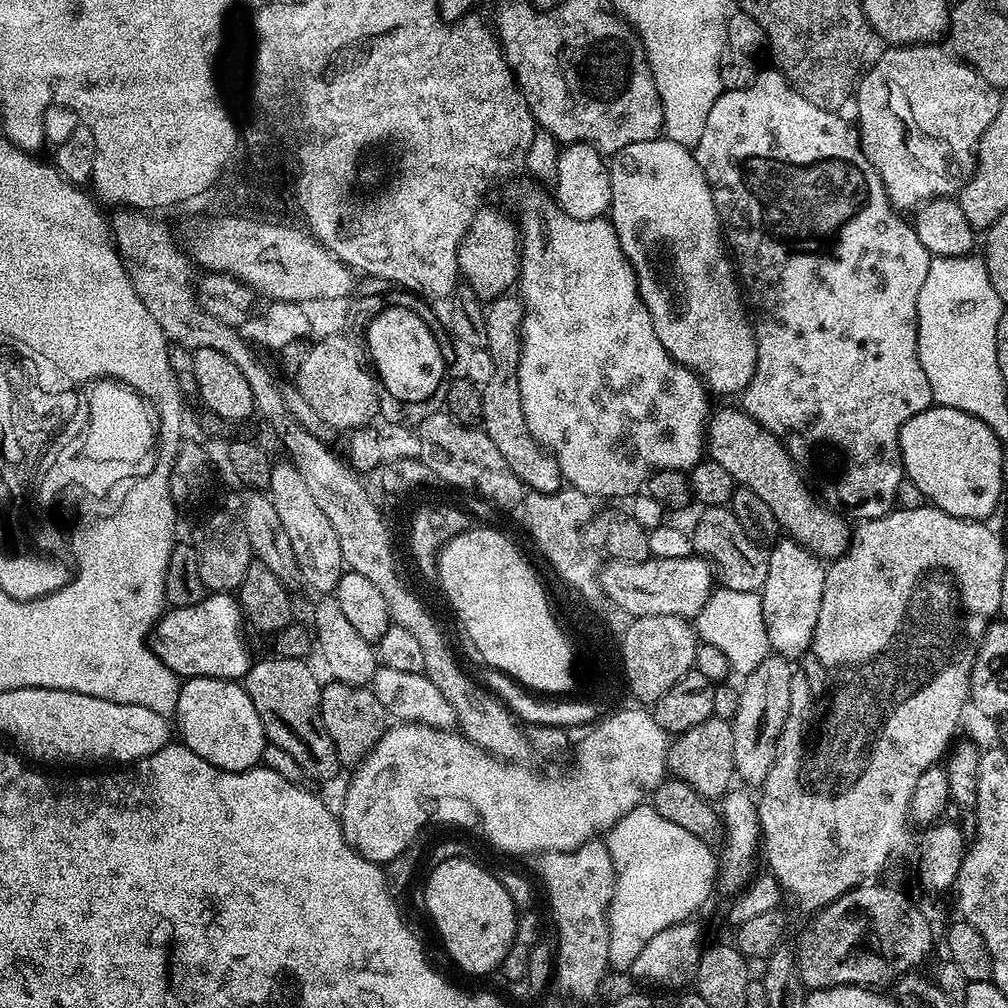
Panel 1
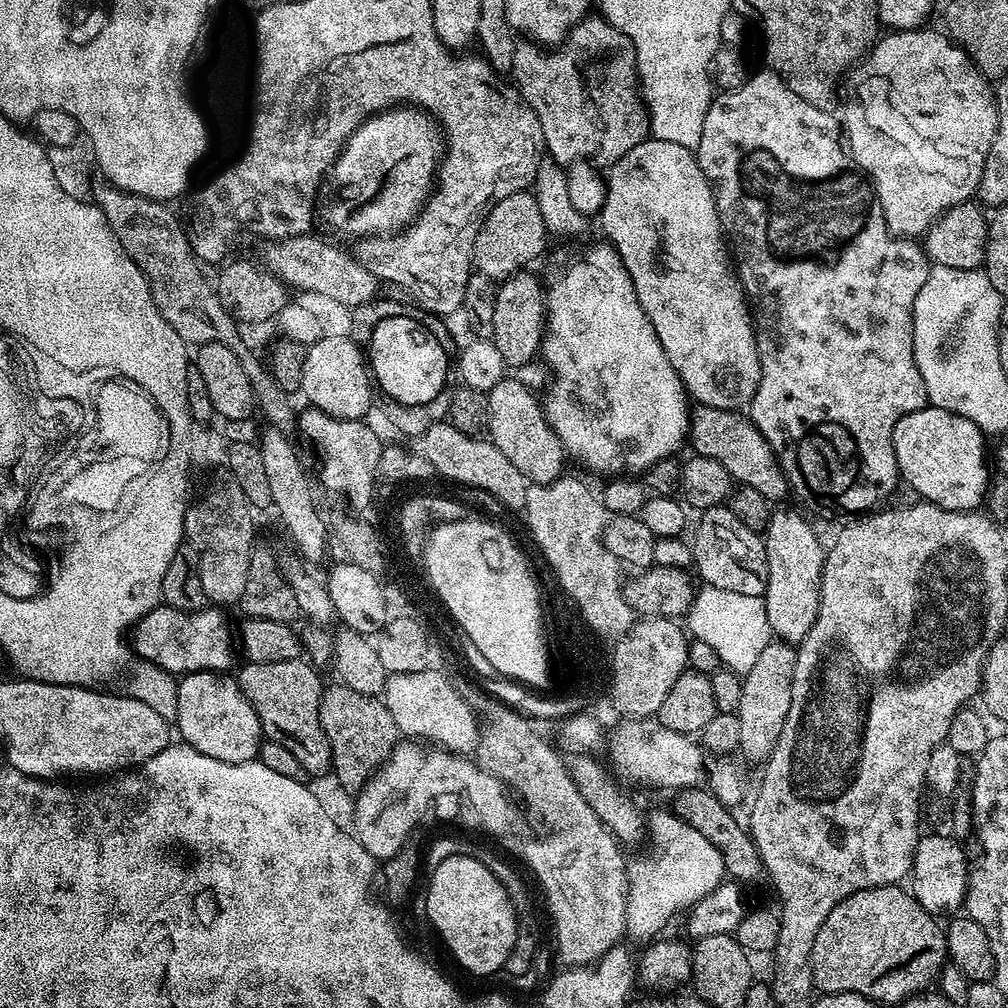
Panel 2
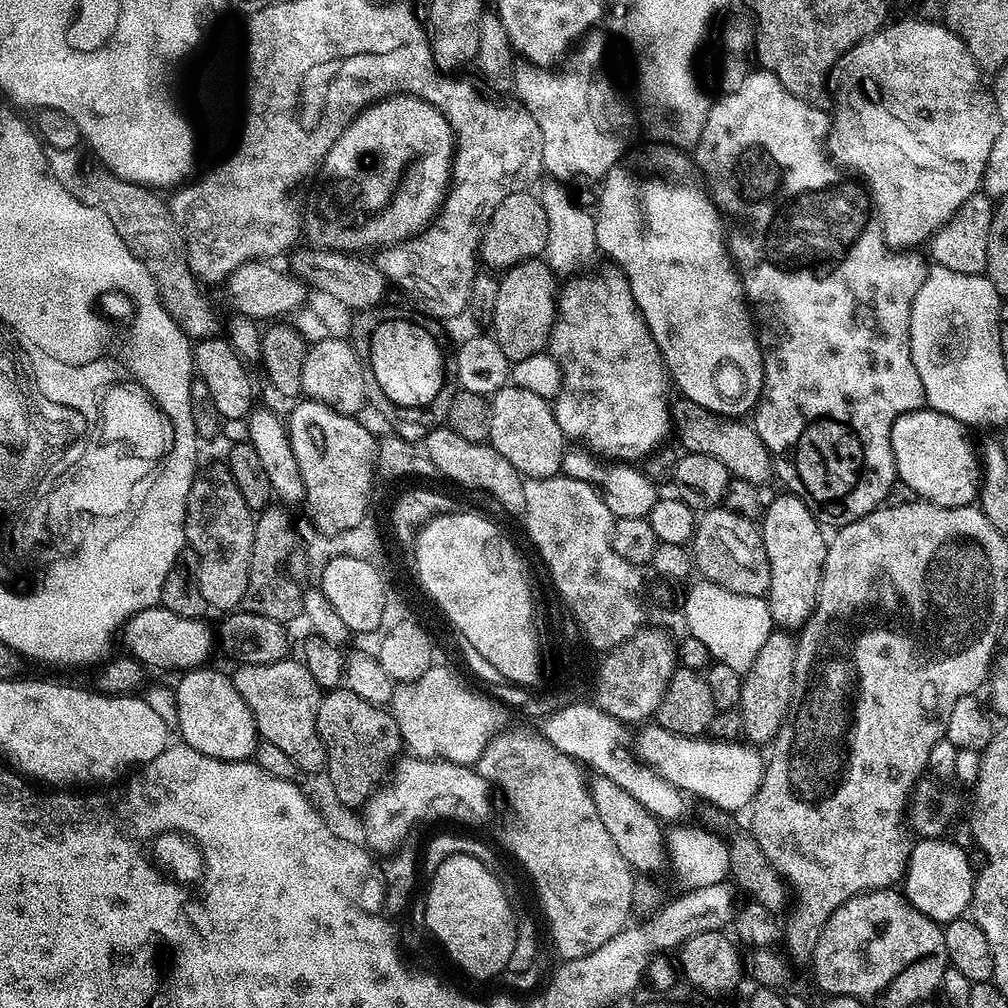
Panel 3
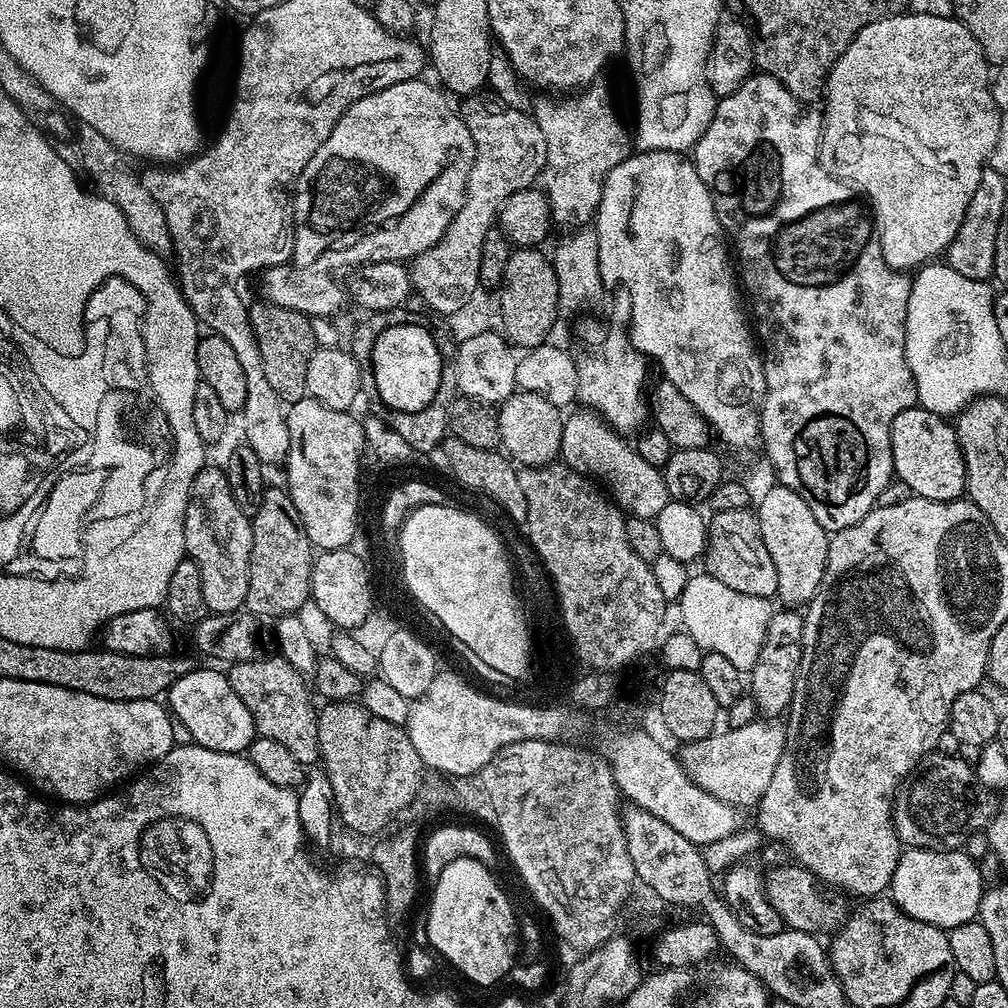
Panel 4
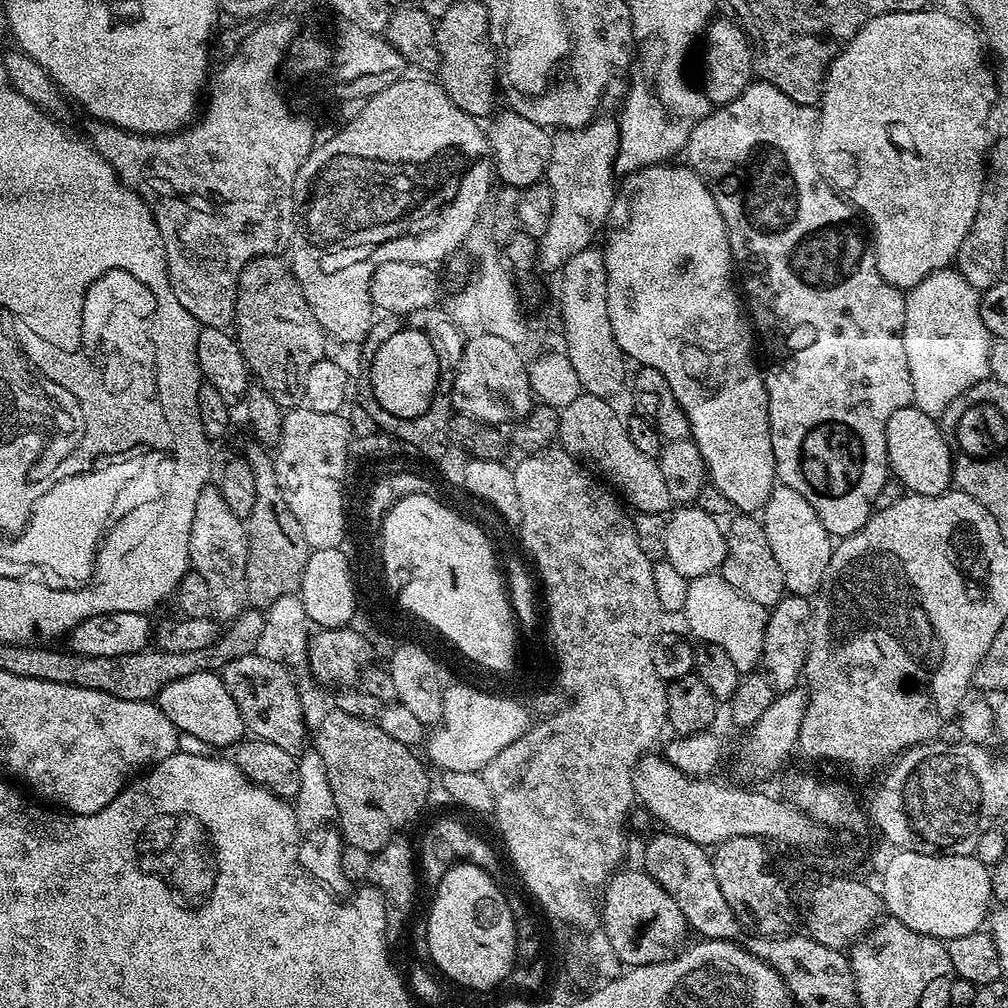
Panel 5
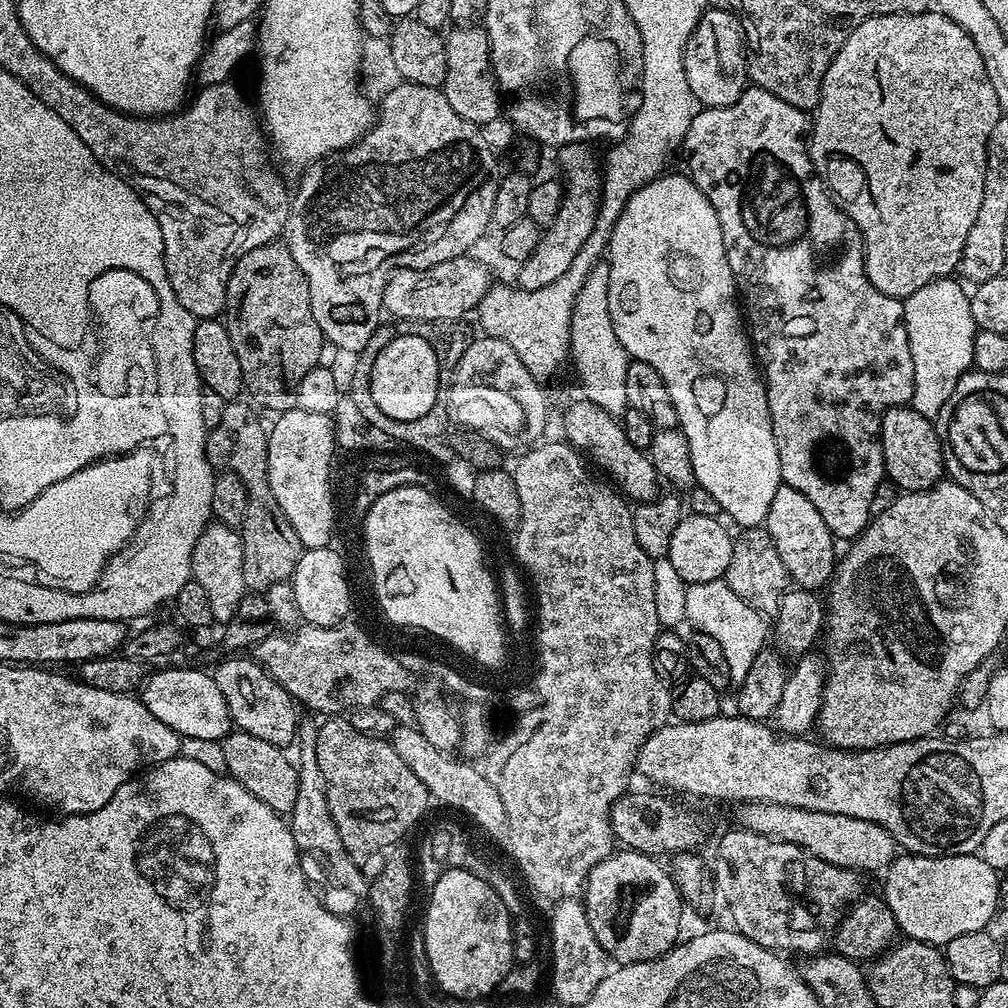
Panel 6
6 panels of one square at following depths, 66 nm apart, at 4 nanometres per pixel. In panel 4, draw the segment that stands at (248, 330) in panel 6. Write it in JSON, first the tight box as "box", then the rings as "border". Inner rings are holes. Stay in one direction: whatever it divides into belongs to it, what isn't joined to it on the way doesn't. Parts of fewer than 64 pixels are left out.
{"box":[250,302,318,405],"border":[[[267,302],[252,304],[250,319],[258,342],[258,354],[262,354],[262,370],[266,370],[266,382],[274,386],[281,400],[289,405],[305,399],[306,366],[317,350],[318,334],[312,329],[312,321],[298,310],[274,306]]]}

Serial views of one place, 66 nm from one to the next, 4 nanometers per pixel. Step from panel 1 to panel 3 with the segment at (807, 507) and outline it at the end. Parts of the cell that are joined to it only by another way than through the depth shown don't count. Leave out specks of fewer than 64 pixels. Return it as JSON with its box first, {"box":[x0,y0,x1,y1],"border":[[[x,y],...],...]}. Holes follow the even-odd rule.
{"box":[670,398,772,486],"border":[[[683,398],[673,399],[670,404],[670,428],[674,436],[676,432],[675,443],[684,452],[710,454],[710,458],[718,458],[718,462],[722,462],[722,466],[726,466],[726,470],[733,477],[760,486],[772,472],[772,458],[755,427],[751,423],[744,423],[748,422],[708,412],[702,406],[698,406],[698,402],[690,402]]]}

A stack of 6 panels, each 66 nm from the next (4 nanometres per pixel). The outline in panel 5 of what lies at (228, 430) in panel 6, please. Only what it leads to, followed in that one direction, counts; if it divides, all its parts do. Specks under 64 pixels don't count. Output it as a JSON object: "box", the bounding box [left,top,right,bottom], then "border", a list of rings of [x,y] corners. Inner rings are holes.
{"box":[242,442,310,610],"border":[[[255,442],[249,444],[248,449],[243,449],[242,455],[250,462],[250,470],[254,470],[256,494],[254,510],[250,510],[246,521],[248,530],[246,590],[248,604],[253,609],[267,610],[271,604],[278,602],[278,598],[291,592],[299,593],[310,549],[306,542],[306,534],[302,534],[298,518],[294,518],[290,506],[286,506],[286,498],[282,498],[282,490],[276,477],[276,465],[269,449]]]}

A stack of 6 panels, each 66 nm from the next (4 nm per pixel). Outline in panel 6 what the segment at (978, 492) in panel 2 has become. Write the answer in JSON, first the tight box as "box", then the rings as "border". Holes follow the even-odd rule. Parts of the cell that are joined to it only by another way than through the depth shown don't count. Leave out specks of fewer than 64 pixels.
{"box":[880,406,945,492],"border":[[[911,406],[892,408],[882,418],[880,441],[887,479],[904,492],[926,492],[940,483],[945,475],[944,451],[936,433],[935,423],[918,414]]]}

